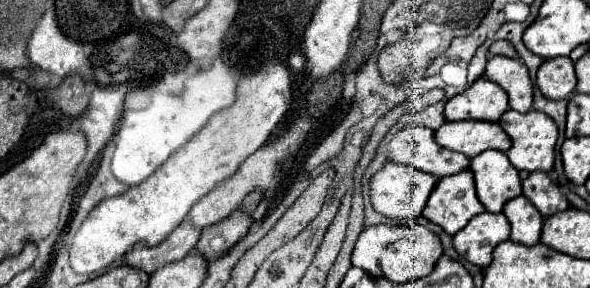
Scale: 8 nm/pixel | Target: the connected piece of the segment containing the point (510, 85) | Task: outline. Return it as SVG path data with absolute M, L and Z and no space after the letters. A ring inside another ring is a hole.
M490 57L486 63L484 77L500 85L508 93L510 109L530 111L532 107L532 83L528 69L522 61L510 57Z

